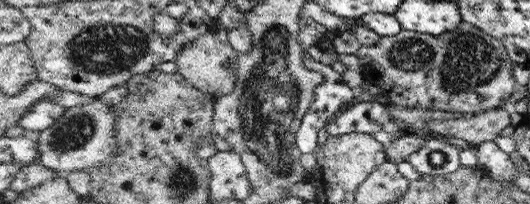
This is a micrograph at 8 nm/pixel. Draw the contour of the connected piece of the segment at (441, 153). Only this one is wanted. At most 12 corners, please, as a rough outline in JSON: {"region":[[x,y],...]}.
{"region":[[425,134],[406,161],[421,175],[440,176],[462,167],[460,150]]}

